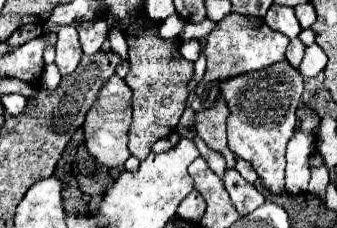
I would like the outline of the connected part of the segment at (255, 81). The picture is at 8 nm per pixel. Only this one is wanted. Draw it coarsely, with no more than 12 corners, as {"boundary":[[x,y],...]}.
{"boundary":[[288,60],[222,80],[228,148],[274,194],[304,78]]}

